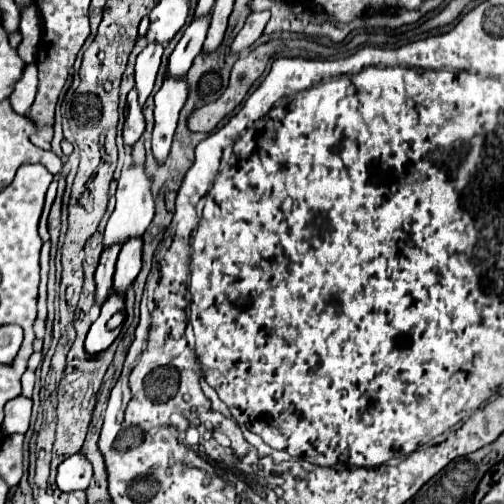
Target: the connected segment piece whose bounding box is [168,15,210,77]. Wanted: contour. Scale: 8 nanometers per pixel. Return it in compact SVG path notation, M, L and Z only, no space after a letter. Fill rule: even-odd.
M202 15L192 19L192 23L186 27L182 39L178 41L174 53L170 55L170 63L168 63L168 73L172 73L172 77L182 77L188 73L194 57L200 53L202 43L206 39L210 27L210 15Z

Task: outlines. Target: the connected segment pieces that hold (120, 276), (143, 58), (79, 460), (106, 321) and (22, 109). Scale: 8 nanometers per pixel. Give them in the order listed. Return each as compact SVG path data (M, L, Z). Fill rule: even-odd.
M134 237L134 241L126 241L118 255L116 273L114 273L114 291L126 293L126 287L132 285L138 271L142 267L142 237Z
M150 41L136 59L136 89L138 89L138 99L142 105L146 103L148 95L152 93L154 79L158 75L158 67L160 67L160 59L162 59L162 51L164 51L162 43Z
M74 453L60 463L56 483L62 491L70 493L76 489L88 489L90 481L92 481L92 465L82 453Z
M110 293L110 297L102 303L100 317L92 323L88 337L86 337L86 351L90 355L96 355L112 345L112 341L120 335L122 321L126 317L124 311L124 295L118 297L118 293Z
M30 63L24 67L22 79L12 89L12 95L10 95L12 109L20 115L26 115L34 103L36 89L38 89L38 71L36 71L36 65Z

